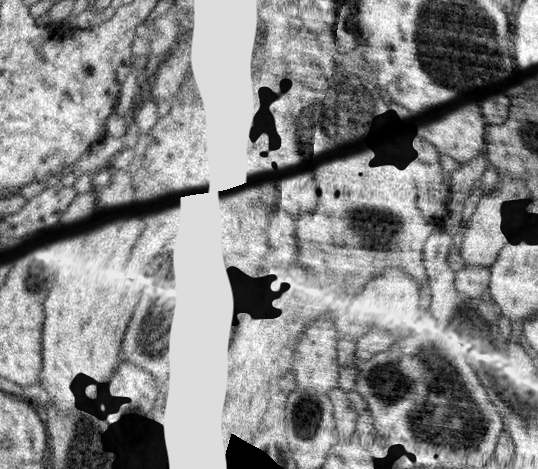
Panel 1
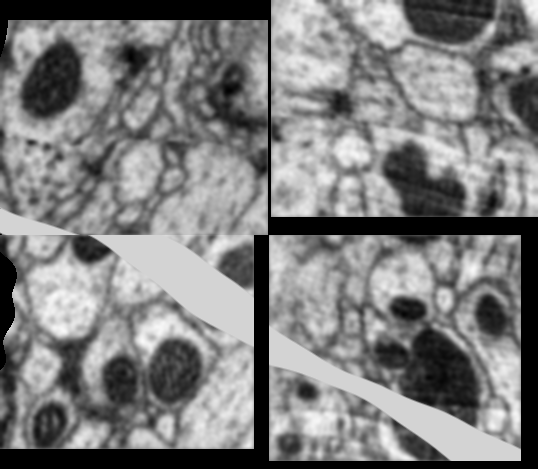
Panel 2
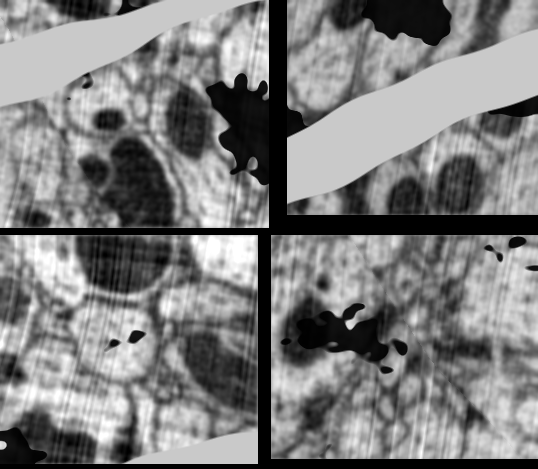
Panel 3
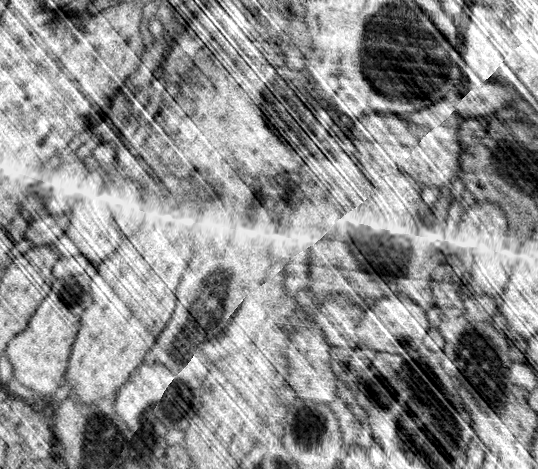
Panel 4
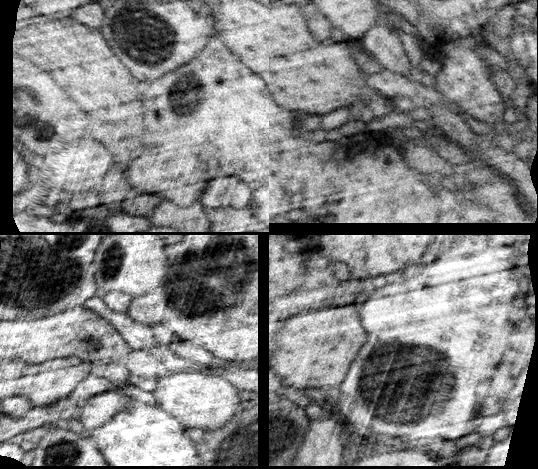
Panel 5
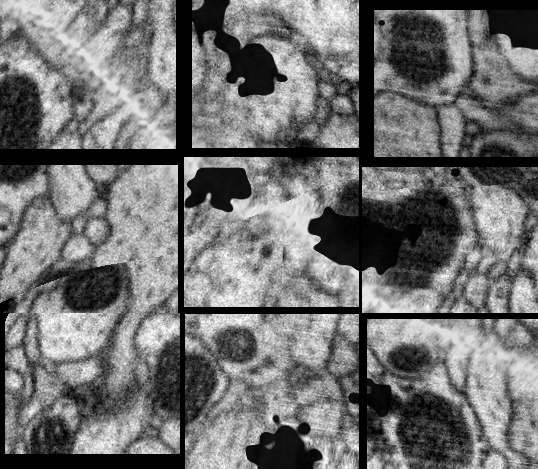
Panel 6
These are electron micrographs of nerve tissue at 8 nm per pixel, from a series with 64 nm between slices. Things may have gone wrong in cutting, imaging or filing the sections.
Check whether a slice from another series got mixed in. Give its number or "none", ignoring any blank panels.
none

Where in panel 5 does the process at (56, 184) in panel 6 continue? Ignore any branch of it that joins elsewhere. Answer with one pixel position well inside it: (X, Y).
(351, 11)

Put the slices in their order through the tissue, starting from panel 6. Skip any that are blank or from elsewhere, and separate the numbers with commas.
6, 5, 2, 3, 4, 1

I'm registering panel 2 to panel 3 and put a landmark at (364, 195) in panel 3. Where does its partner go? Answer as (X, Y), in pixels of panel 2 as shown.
(80, 367)

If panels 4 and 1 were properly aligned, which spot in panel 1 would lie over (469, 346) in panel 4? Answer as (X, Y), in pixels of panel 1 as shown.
(462, 324)

